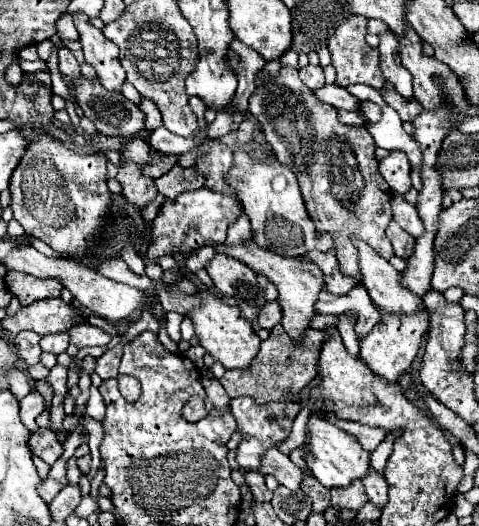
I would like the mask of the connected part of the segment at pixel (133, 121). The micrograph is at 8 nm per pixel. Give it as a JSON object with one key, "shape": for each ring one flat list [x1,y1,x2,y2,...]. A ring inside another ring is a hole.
{"shape":[[80,80,76,104,104,136,132,136,144,128,144,112,120,92,106,90,100,80]]}

